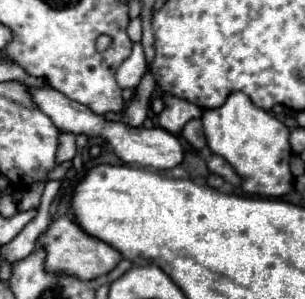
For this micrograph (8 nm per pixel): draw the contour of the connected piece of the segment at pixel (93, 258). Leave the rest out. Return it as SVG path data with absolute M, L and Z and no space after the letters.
M68 216L54 220L48 226L48 230L38 238L38 244L46 250L46 262L44 262L46 272L52 272L52 274L70 274L70 276L74 276L78 280L94 280L96 276L108 274L122 260L122 256L120 256L118 250L114 250L112 246L108 246L106 242L102 242L98 238L88 236Z

